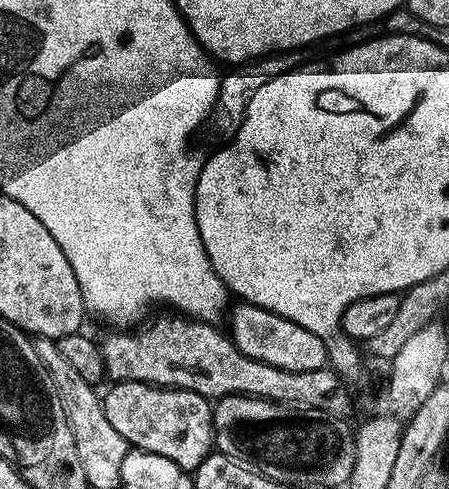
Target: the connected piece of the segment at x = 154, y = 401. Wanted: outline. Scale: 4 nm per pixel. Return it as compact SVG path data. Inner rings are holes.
M120 380L110 385L107 396L102 397L105 418L109 418L110 424L121 434L121 438L127 440L132 449L140 452L152 452L161 454L185 471L194 473L201 466L203 459L211 455L213 451L213 437L215 426L213 423L213 404L210 399L193 390L184 388L159 388L155 384L145 382L133 382L132 380Z

